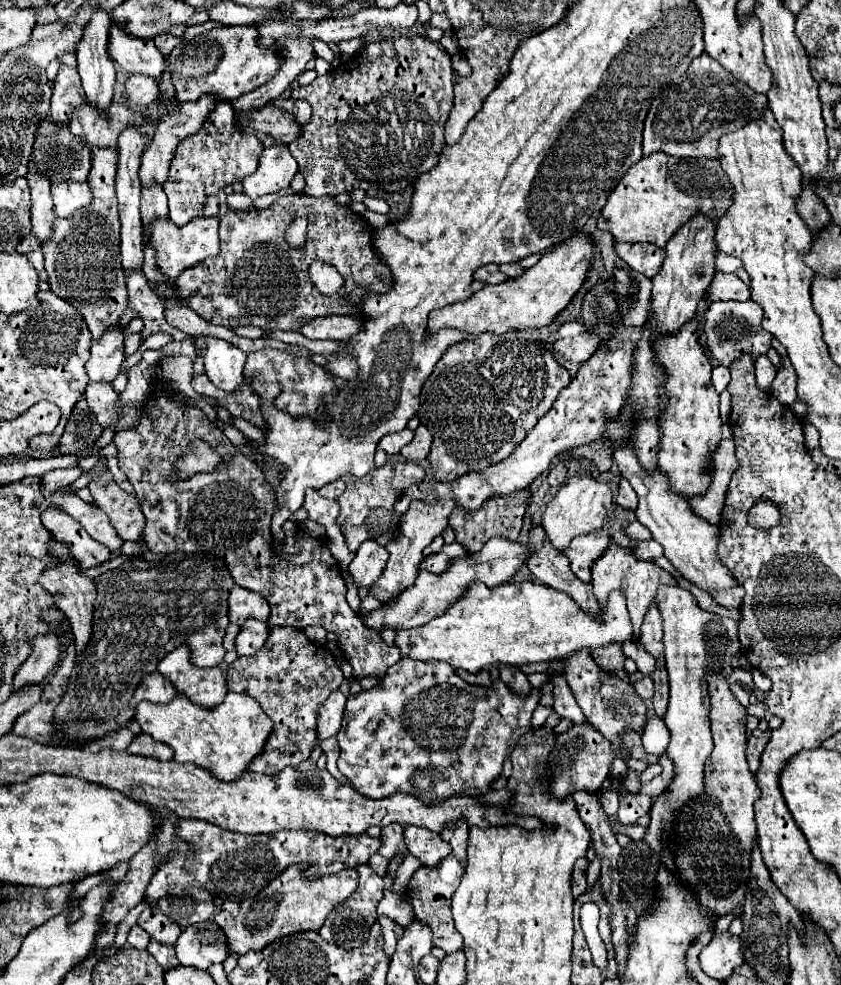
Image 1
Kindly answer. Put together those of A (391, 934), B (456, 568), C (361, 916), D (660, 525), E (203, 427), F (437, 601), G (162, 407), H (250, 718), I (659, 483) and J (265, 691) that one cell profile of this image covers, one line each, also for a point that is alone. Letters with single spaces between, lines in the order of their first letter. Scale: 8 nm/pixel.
A
B F
C
D I
E G
H
J

